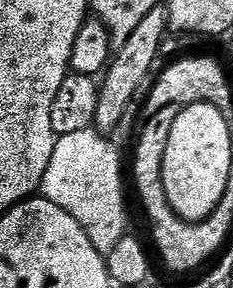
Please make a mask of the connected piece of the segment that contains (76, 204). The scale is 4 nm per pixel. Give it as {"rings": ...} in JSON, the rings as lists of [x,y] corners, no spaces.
{"rings":[[[94,127],[56,137],[53,156],[49,158],[49,167],[39,184],[39,193],[45,199],[49,199],[49,203],[57,203],[61,211],[69,211],[69,215],[73,215],[73,219],[81,223],[81,231],[89,235],[89,243],[93,243],[93,247],[97,247],[99,253],[106,255],[129,233],[129,227],[127,227],[127,197],[123,194],[125,161],[123,165],[118,147],[103,137],[106,136]]]}

